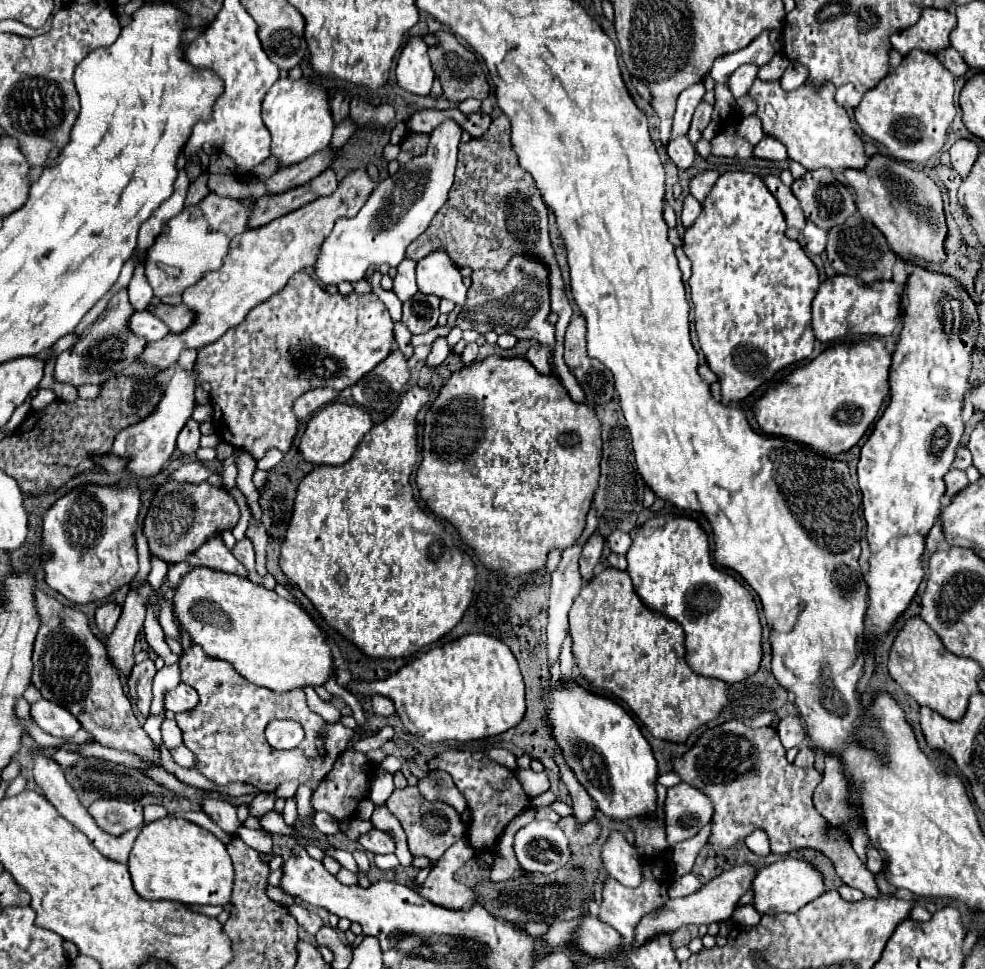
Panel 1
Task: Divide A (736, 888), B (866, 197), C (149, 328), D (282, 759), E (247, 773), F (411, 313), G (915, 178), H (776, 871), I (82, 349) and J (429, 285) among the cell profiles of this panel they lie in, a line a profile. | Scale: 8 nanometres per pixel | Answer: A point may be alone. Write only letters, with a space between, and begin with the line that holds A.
A
B G
C
D E
F
H
I
J

